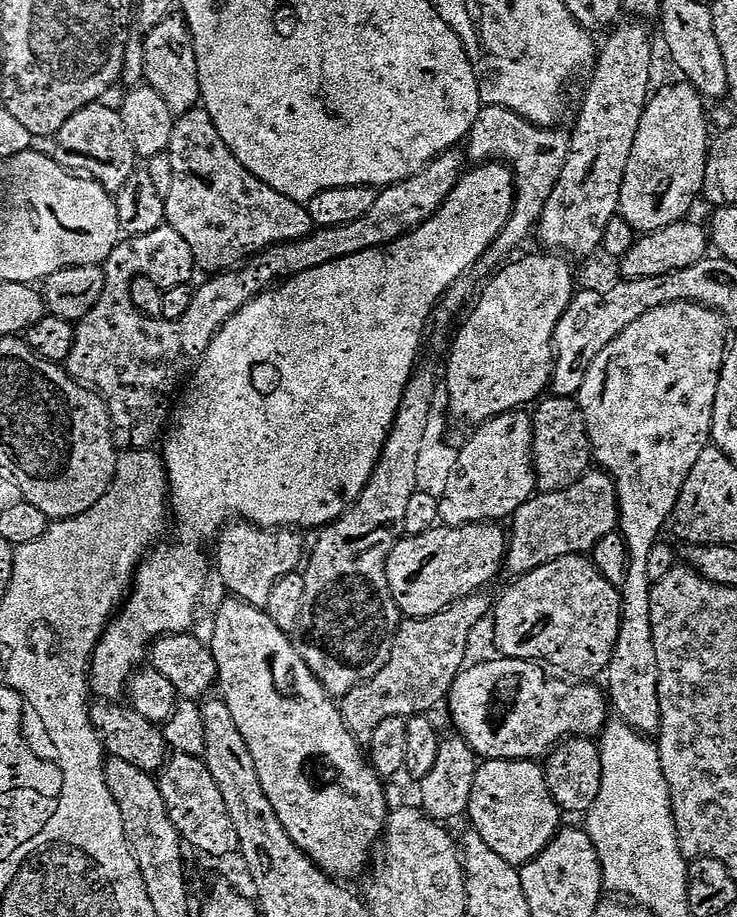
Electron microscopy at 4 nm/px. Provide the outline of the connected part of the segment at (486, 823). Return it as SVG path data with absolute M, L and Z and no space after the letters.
M485 759L476 770L466 816L476 827L473 828L475 835L481 836L494 854L501 856L507 864L520 866L547 848L561 827L562 809L548 789L545 769L539 763Z

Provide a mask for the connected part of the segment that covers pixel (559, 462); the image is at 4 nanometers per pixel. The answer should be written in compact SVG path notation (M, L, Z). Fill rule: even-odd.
M543 397L535 405L532 422L532 462L537 491L556 493L558 490L568 489L591 469L594 460L585 415L582 414L579 401L575 397Z

